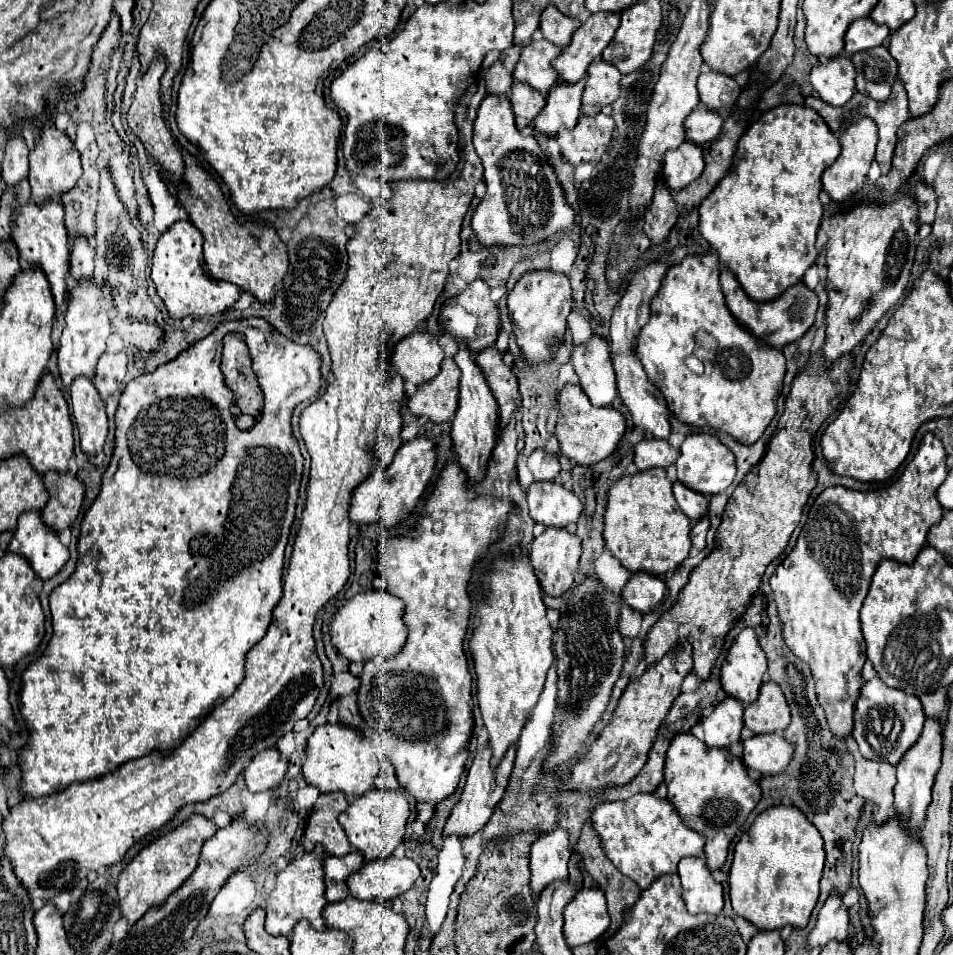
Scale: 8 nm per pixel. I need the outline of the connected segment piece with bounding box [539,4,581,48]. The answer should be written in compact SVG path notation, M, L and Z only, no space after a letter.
M549 4L547 10L541 14L541 26L539 30L543 32L543 38L565 48L569 46L571 42L571 36L573 32L581 26L581 20L579 18L569 18L569 16L563 16L557 6Z

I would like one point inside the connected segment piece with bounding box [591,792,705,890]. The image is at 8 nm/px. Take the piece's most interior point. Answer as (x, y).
(645, 838)

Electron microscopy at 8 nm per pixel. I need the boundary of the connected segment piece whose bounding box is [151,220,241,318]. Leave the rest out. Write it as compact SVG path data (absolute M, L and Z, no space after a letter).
M189 220L175 222L157 242L151 264L151 278L157 286L157 294L165 302L171 318L185 316L215 316L229 310L241 290L235 284L219 282L207 274L203 268L203 252L201 252L203 236Z

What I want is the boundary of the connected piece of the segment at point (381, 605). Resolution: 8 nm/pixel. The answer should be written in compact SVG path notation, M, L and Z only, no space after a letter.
M367 590L355 594L345 606L341 606L331 622L331 642L339 654L347 656L351 662L365 662L373 656L395 658L405 646L407 630L401 620L403 602L389 592Z

